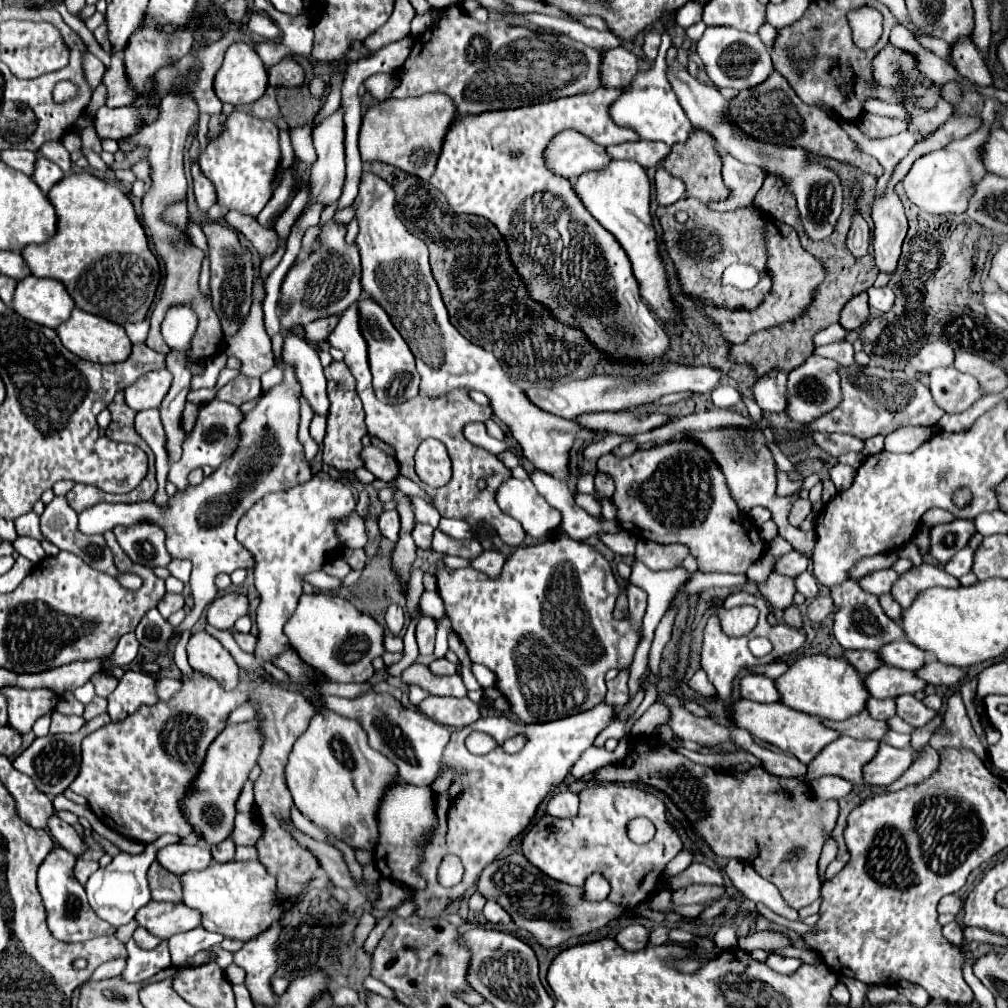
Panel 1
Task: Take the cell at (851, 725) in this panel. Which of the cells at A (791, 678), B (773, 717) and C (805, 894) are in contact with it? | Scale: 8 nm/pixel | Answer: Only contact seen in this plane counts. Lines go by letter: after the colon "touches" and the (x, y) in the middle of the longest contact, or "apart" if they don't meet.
A: touches (844, 719)
B: touches (830, 728)
C: touches (859, 739)

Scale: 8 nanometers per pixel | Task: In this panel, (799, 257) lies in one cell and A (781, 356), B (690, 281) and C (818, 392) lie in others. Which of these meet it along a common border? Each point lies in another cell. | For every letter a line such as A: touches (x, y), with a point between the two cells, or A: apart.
A: touches (801, 313)
B: touches (767, 270)
C: apart

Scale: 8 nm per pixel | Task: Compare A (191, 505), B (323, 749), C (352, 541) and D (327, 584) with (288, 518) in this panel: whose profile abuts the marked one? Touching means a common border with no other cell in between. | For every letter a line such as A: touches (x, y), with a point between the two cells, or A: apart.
A: touches (251, 507)
B: touches (279, 653)
C: touches (336, 528)
D: touches (310, 573)

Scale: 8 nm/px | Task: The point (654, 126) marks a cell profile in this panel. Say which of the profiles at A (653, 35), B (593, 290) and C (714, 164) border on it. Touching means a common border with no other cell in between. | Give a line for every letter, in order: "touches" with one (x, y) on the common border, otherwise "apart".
A: touches (659, 46)
B: touches (616, 122)
C: touches (685, 141)

